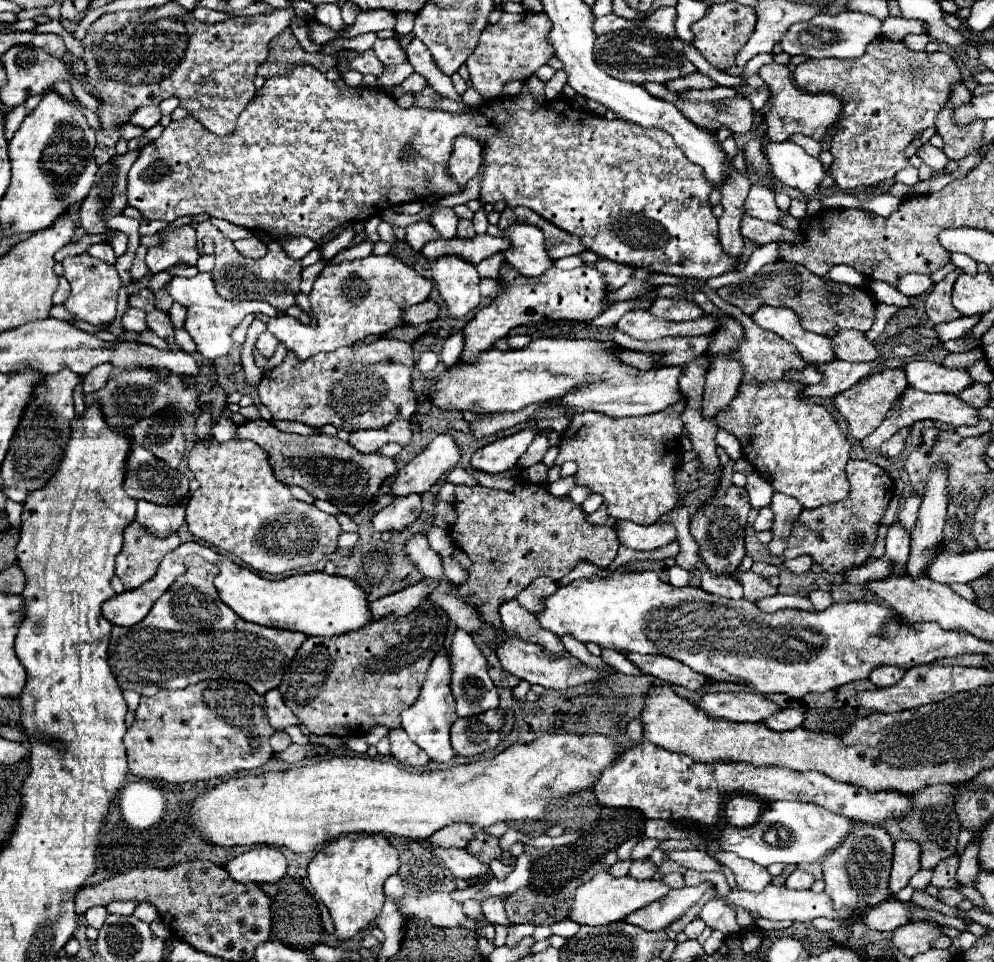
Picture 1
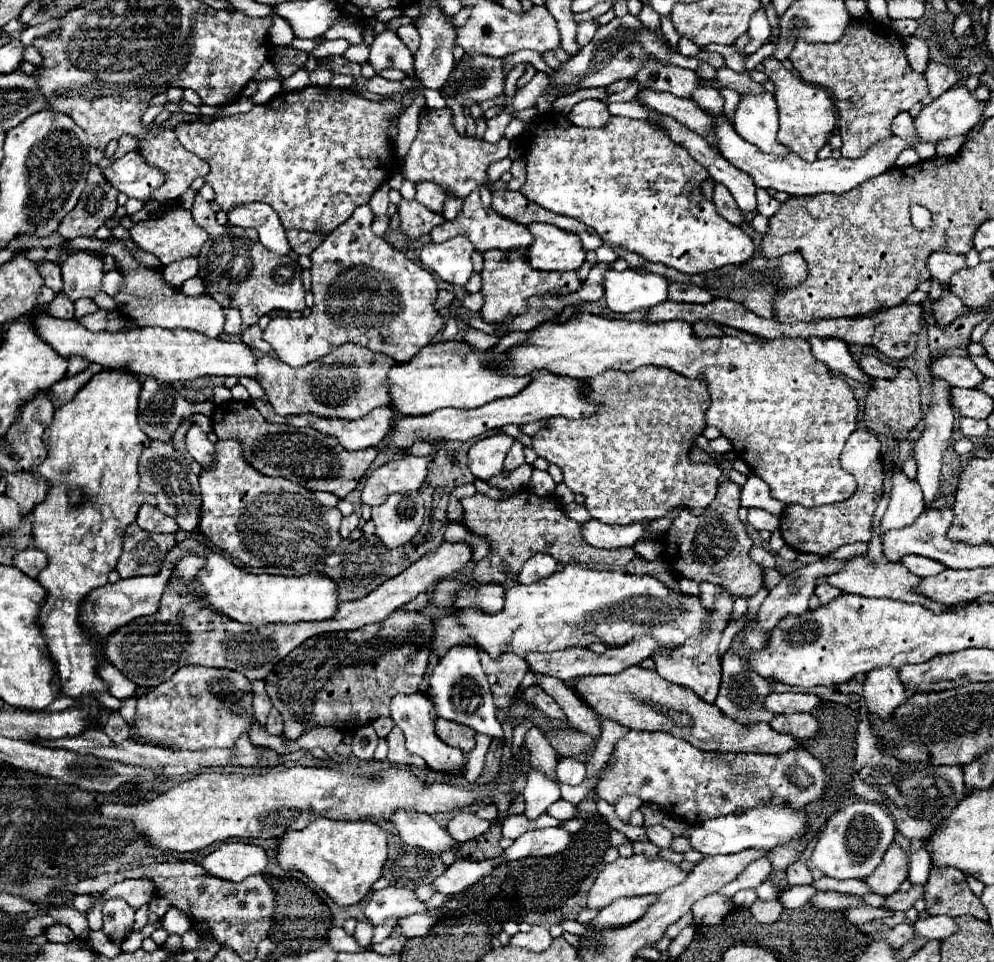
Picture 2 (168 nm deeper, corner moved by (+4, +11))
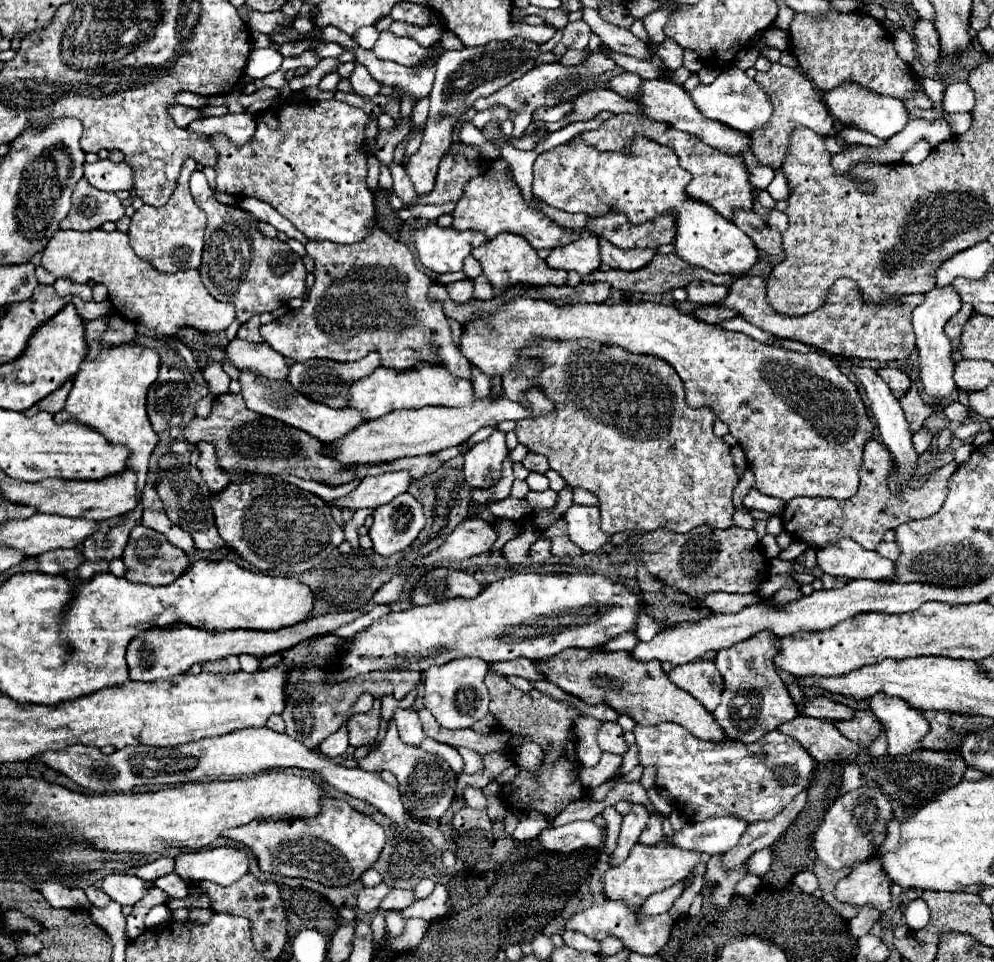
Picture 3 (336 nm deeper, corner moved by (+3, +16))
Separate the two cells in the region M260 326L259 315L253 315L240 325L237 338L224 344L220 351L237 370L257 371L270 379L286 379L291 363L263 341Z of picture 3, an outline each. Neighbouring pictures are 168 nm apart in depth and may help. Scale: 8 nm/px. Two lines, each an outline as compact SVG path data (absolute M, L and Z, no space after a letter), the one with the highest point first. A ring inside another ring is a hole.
M253 315L247 320L246 323L240 325L240 329L237 333L237 338L259 344L263 342L262 336L260 336L259 328L261 321L259 315Z
M235 338L224 344L220 351L237 370L257 371L270 379L286 379L291 366L289 359L264 341L255 344Z

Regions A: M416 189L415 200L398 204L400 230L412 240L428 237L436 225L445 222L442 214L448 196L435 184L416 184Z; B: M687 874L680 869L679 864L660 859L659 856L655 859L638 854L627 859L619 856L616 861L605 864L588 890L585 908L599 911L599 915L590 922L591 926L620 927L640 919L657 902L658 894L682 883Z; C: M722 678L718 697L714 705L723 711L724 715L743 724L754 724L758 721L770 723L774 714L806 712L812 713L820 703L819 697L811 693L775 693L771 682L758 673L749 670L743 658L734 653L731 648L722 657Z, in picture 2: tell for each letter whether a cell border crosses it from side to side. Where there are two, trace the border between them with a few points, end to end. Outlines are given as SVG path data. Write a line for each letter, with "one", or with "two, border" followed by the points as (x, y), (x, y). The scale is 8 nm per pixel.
A: two, border (415, 200), (433, 212), (441, 214)
B: two, border (657, 894), (622, 896), (613, 900), (599, 911)
C: two, border (772, 692), (764, 699), (762, 705), (773, 714)

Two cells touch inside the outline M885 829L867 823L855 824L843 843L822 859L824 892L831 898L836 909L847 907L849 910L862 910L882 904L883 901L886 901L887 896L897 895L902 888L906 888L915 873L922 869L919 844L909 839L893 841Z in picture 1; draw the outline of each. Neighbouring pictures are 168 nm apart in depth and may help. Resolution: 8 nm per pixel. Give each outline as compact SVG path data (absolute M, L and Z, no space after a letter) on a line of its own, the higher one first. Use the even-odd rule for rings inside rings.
M867 823L855 824L843 843L822 859L824 892L831 898L836 909L867 909L882 904L890 896L888 885L895 841L885 829Z
M909 839L895 841L888 885L890 895L897 895L902 888L906 888L921 869L919 844Z

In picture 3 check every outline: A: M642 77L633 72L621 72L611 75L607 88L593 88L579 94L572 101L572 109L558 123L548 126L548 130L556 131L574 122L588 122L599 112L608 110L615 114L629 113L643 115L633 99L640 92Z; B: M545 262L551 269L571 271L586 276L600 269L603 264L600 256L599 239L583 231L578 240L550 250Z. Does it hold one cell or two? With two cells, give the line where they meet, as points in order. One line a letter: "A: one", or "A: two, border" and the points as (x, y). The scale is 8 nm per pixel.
A: two, border (608, 90), (614, 91), (625, 98), (632, 99)
B: one

